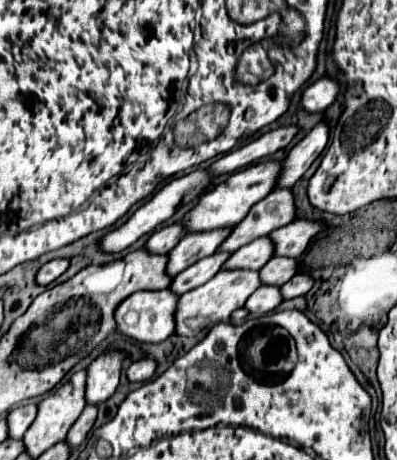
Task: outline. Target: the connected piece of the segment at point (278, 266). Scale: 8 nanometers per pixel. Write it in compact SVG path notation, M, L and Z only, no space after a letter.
M273 257L261 271L261 283L263 285L285 285L287 279L299 273L297 259L291 257Z

